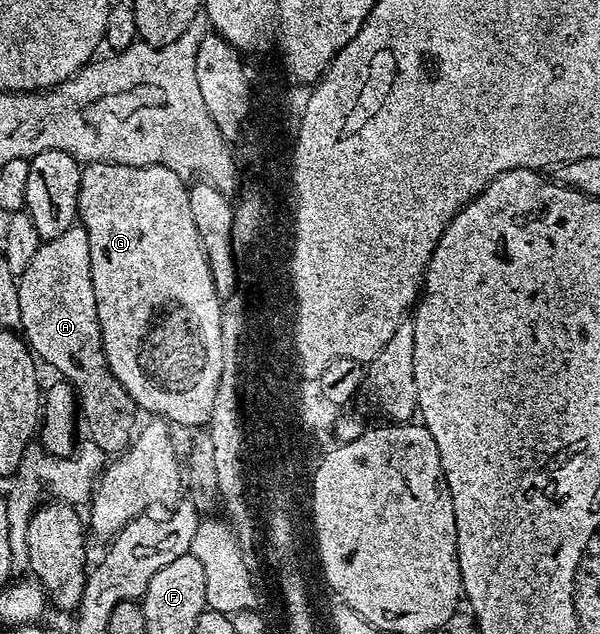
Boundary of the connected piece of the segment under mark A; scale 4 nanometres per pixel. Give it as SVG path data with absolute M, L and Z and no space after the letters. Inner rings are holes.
M76 225L61 233L61 237L40 242L37 253L33 253L33 261L29 261L25 273L18 276L18 280L21 297L21 334L27 340L28 347L42 362L44 359L59 374L56 376L62 377L74 387L82 422L83 419L87 422L87 435L91 438L88 440L97 449L103 449L108 457L118 456L133 442L137 431L137 408L125 385L121 385L121 381L113 377L103 352L101 325L97 321L97 301L93 297L89 239L83 226Z

